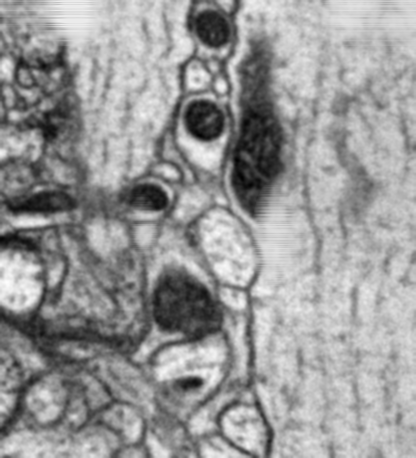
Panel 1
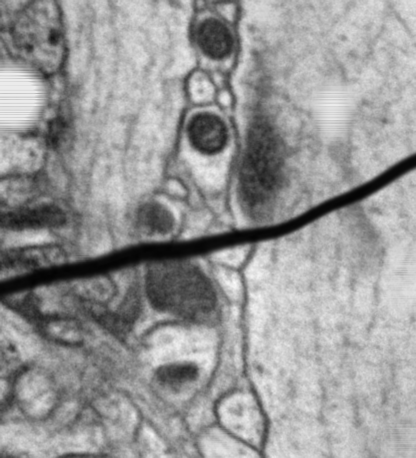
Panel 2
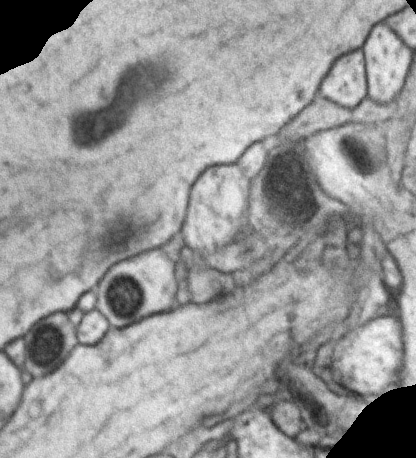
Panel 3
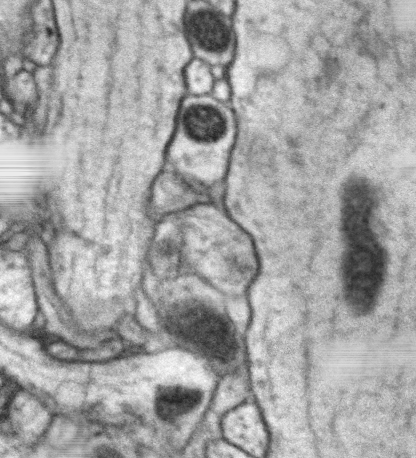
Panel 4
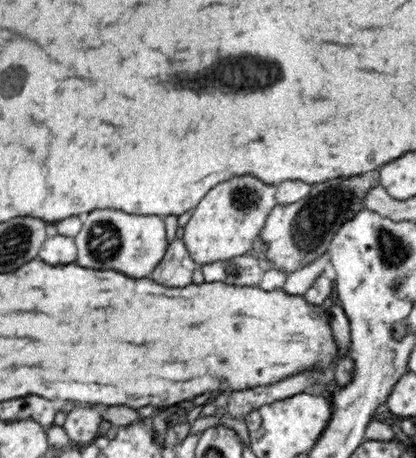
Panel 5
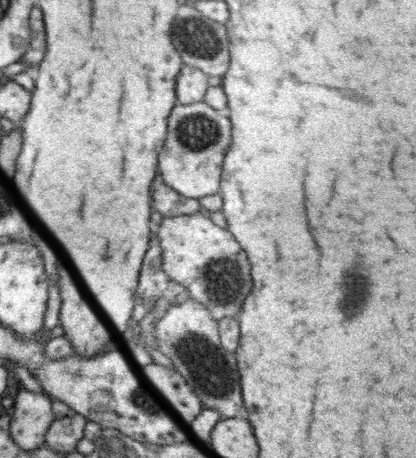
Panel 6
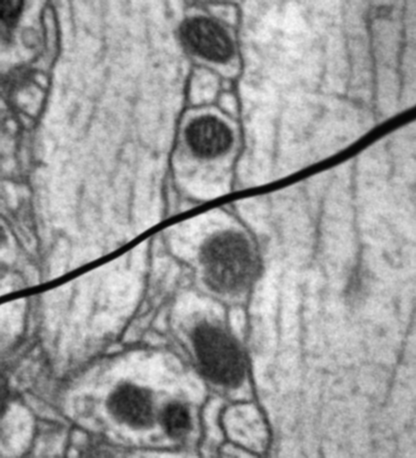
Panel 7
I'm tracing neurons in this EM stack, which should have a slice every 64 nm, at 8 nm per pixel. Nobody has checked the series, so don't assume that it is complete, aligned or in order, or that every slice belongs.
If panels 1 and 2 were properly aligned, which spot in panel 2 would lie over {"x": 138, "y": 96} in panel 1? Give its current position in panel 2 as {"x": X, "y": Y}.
{"x": 142, "y": 108}

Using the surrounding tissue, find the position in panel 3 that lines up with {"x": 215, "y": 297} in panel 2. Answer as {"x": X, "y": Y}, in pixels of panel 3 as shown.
{"x": 272, "y": 166}

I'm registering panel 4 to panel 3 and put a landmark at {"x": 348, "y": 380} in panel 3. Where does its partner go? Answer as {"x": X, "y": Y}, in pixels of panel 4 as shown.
{"x": 4, "y": 252}

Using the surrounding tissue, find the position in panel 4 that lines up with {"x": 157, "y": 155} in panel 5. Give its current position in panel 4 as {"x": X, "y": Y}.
{"x": 286, "y": 184}

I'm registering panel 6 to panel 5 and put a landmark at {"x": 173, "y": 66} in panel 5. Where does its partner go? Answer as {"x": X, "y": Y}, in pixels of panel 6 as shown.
{"x": 369, "y": 211}

